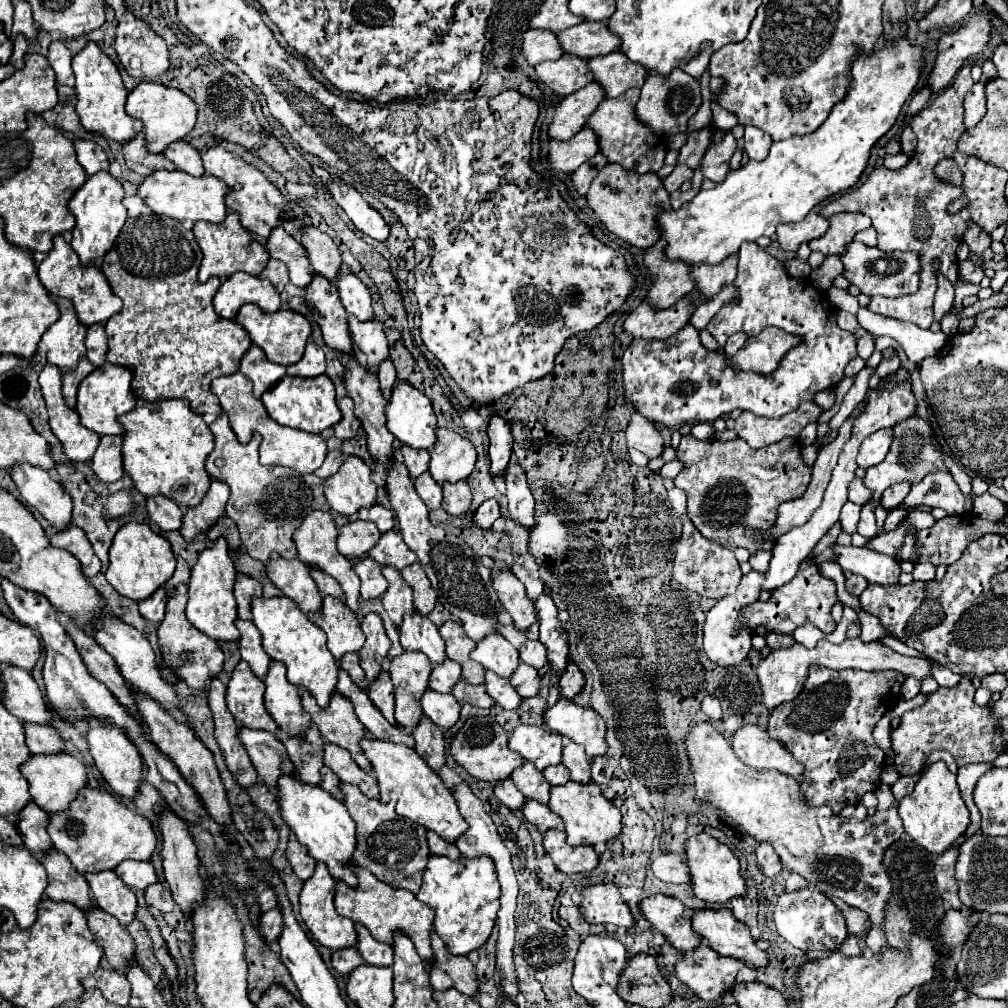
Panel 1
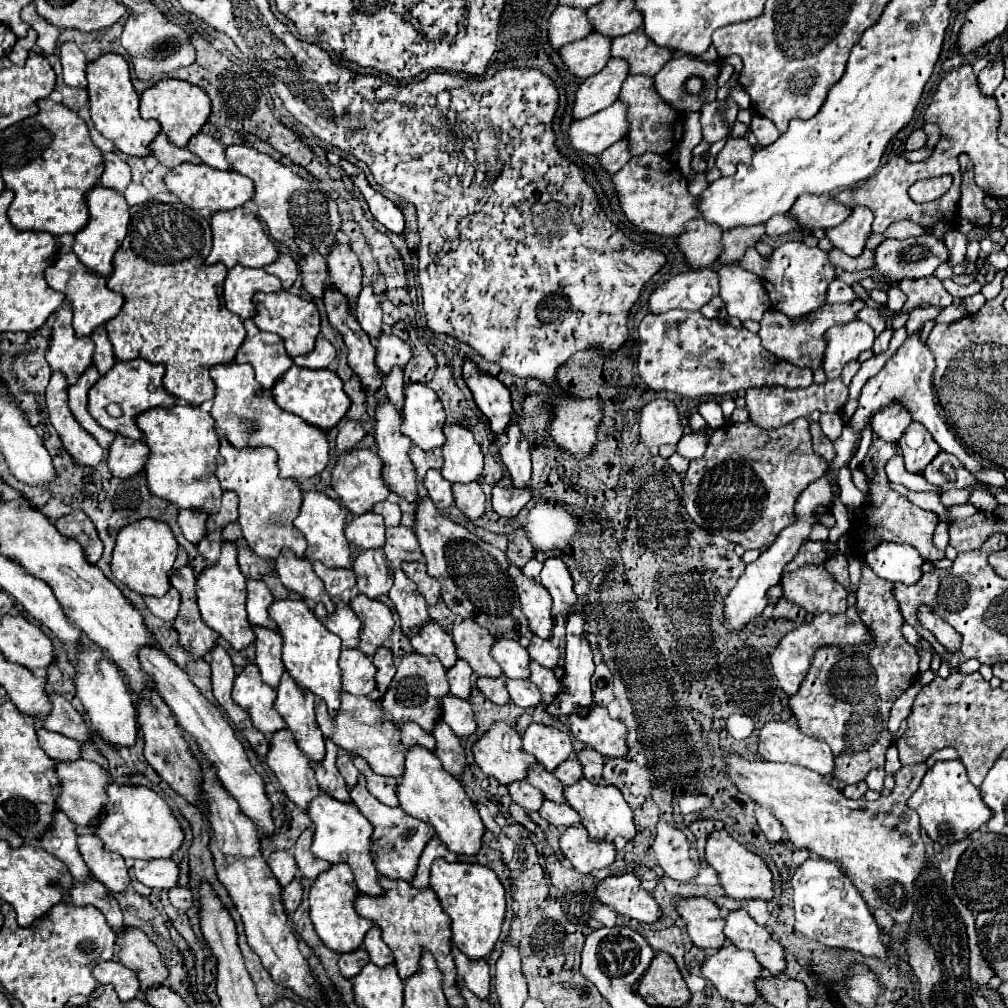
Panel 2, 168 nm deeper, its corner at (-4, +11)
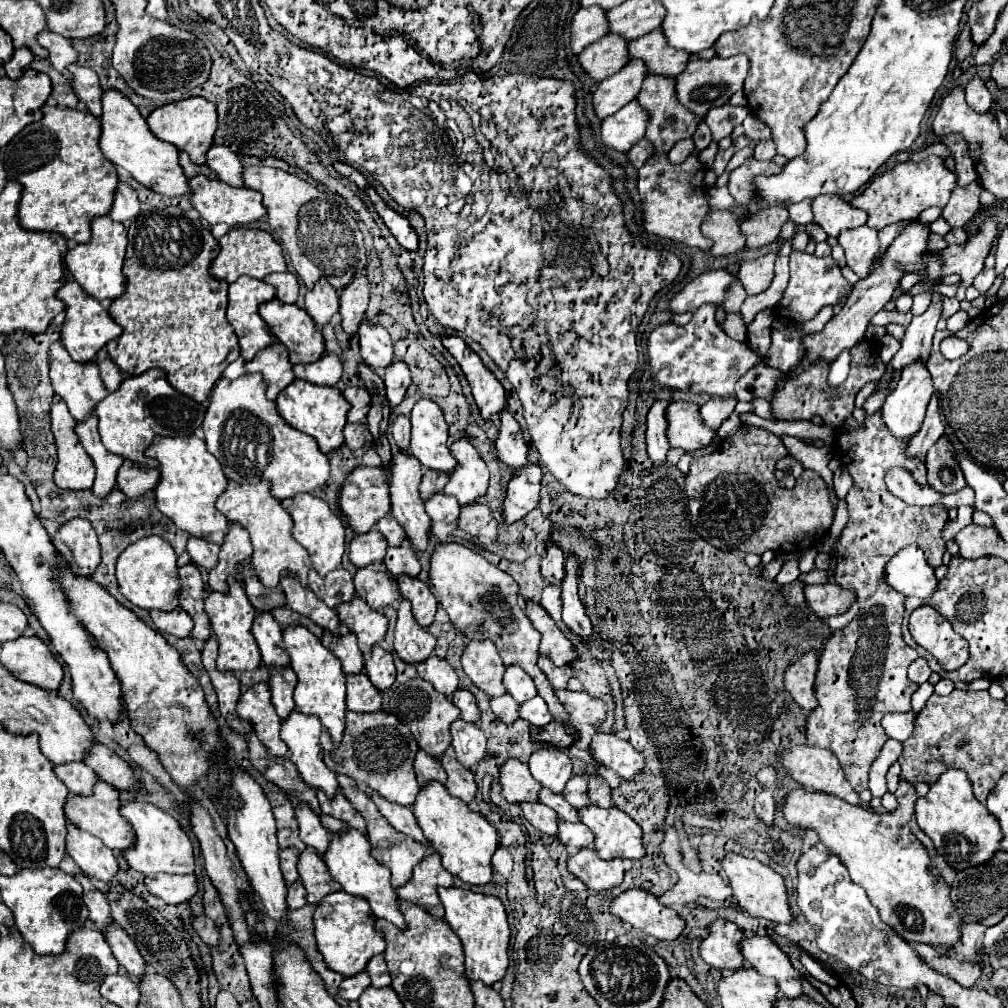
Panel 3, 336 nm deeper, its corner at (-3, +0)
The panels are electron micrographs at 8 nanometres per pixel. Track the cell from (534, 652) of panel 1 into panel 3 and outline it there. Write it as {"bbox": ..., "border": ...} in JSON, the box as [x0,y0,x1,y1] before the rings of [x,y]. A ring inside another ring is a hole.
{"bbox":[538,656,568,688],"border":[[[540,656],[540,658],[538,658],[538,666],[542,668],[542,672],[546,674],[546,678],[550,680],[550,684],[552,684],[554,688],[566,688],[568,676],[564,674],[564,670],[562,670],[562,668],[554,666],[554,664],[552,664],[548,658],[544,658],[544,656]]]}

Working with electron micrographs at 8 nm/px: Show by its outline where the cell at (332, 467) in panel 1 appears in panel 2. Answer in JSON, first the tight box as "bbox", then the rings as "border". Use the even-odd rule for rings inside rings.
{"bbox":[337,419,365,451],"border":[[[345,419],[345,423],[339,427],[339,433],[337,433],[337,449],[339,451],[353,449],[363,439],[363,435],[365,435],[365,431],[363,431],[361,421]]]}

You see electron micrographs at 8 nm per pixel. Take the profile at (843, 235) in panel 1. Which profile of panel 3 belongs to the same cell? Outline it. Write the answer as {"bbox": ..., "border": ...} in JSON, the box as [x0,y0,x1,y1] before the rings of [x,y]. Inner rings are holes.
{"bbox":[838,226,880,276],"border":[[[860,226],[852,230],[842,230],[838,236],[838,244],[844,248],[846,264],[860,276],[868,276],[868,268],[872,264],[872,258],[876,256],[880,244],[878,244],[878,232],[874,232],[870,226]]]}

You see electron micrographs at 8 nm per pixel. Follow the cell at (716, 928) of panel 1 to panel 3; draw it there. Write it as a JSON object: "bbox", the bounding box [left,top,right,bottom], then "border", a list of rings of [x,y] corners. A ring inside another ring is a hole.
{"bbox":[740,934,802,998],"border":[[[750,934],[740,940],[744,960],[762,976],[772,976],[778,982],[782,996],[798,998],[802,994],[802,974],[792,968],[788,956],[772,942],[770,936]]]}

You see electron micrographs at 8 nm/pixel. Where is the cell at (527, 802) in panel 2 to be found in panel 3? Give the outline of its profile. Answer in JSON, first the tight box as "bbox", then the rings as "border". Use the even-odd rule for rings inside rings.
{"bbox":[520,802,556,836],"border":[[[520,802],[520,808],[522,808],[522,814],[524,818],[538,830],[538,832],[544,832],[544,834],[550,834],[554,836],[556,832],[556,812],[540,802]]]}

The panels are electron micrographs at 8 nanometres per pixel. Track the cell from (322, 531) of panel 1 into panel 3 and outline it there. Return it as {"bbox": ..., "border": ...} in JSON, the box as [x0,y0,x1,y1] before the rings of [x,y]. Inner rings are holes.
{"bbox":[288,494,344,576],"border":[[[312,494],[294,496],[288,512],[294,520],[292,536],[298,544],[302,544],[308,550],[314,570],[320,576],[326,576],[328,572],[336,570],[340,566],[340,560],[344,554],[344,524],[342,524],[342,520],[328,508],[328,504],[324,500],[312,496]]]}

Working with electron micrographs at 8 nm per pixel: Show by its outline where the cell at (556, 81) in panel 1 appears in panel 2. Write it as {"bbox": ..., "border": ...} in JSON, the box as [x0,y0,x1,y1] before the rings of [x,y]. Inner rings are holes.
{"bbox":[561,31,611,77],"border":[[[593,31],[585,39],[561,47],[561,57],[573,75],[591,77],[611,59],[611,39]]]}

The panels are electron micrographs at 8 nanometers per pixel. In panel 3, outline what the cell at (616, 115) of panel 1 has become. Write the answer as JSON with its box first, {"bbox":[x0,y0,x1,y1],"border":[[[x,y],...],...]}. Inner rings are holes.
{"bbox":[636,76,700,154],"border":[[[646,76],[642,90],[638,92],[636,100],[640,102],[640,106],[648,112],[650,120],[646,126],[646,140],[652,142],[654,146],[654,154],[668,154],[668,150],[684,138],[690,138],[700,122],[698,116],[694,116],[690,110],[682,108],[682,104],[678,104],[676,96],[674,96],[674,78],[664,78],[664,76]]]}

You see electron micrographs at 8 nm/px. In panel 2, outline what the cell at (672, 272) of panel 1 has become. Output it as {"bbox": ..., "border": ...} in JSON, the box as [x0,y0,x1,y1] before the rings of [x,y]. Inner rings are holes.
{"bbox":[677,217,723,269],"border":[[[695,217],[687,223],[687,229],[683,235],[679,235],[677,243],[687,255],[687,261],[693,269],[705,269],[711,267],[723,251],[721,235],[723,231],[719,225],[707,225],[707,221]]]}

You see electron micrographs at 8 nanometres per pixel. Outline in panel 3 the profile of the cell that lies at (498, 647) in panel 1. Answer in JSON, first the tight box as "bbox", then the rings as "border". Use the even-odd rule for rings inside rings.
{"bbox":[504,664,538,702],"border":[[[516,664],[514,666],[506,666],[504,686],[506,686],[508,694],[516,702],[526,702],[526,700],[530,700],[530,698],[534,698],[538,694],[536,688],[534,688],[534,682],[530,680],[530,676]]]}

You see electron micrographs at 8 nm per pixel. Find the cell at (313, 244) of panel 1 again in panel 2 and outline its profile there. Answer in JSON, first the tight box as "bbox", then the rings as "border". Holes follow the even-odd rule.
{"bbox":[327,243,363,309],"border":[[[337,243],[327,257],[327,265],[329,265],[331,283],[347,297],[349,309],[355,309],[355,301],[359,297],[361,277],[363,277],[357,255],[349,249],[349,245]]]}

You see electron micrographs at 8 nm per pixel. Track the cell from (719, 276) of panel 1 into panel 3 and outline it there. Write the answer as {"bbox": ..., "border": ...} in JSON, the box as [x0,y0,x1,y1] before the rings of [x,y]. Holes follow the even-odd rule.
{"bbox":[740,208,788,250],"border":[[[766,208],[766,212],[758,212],[754,220],[746,220],[746,224],[740,226],[742,234],[746,236],[744,248],[756,250],[760,246],[774,242],[786,220],[788,220],[786,208]]]}

